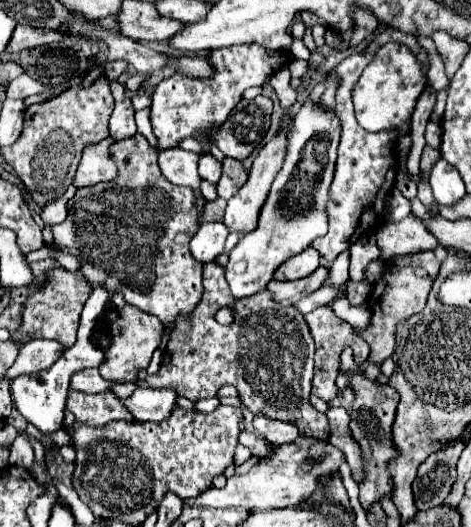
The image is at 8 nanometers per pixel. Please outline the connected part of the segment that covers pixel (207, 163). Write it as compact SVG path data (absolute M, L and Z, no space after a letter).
M205 153L199 159L199 173L209 183L217 183L221 179L221 167L223 167L221 161L217 161L211 153Z

